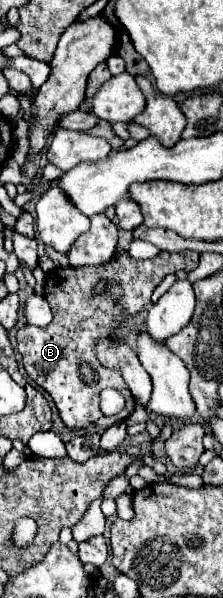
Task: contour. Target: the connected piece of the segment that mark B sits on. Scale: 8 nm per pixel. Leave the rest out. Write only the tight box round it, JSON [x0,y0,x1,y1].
[16,252,200,432]

